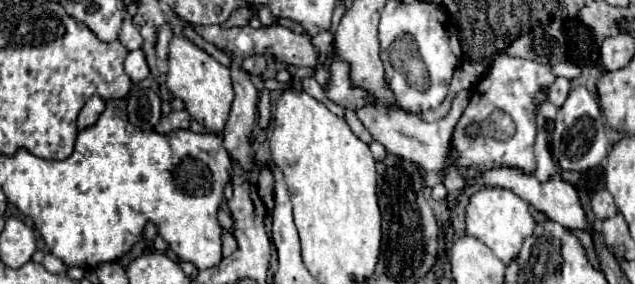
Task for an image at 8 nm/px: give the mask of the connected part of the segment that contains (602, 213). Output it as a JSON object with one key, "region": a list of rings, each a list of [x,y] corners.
{"region":[[[608,190],[596,192],[596,194],[592,196],[590,206],[592,206],[592,212],[596,214],[598,220],[606,220],[606,218],[612,218],[612,216],[618,214],[618,210],[616,210],[616,206],[614,206],[614,200],[612,200],[612,196],[610,196]]]}

